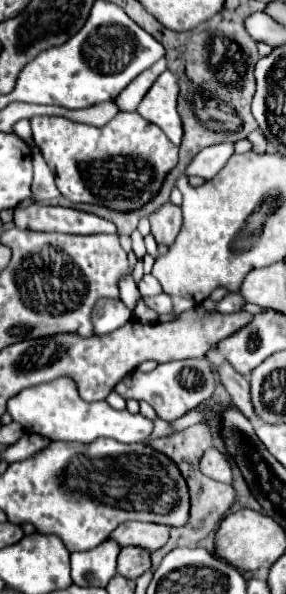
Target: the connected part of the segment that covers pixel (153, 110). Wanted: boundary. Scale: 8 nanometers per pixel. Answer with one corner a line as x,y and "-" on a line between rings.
164,72
158,76
156,84
146,92
138,106
138,114
148,118
152,124
160,126
166,136
178,146
182,138
182,122
176,112
176,94
178,84
172,72

